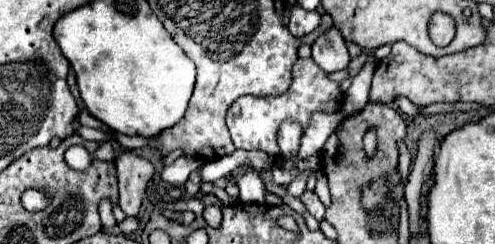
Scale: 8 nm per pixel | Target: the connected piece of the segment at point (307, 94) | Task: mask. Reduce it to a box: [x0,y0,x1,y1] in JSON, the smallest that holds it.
[227,59,343,155]

